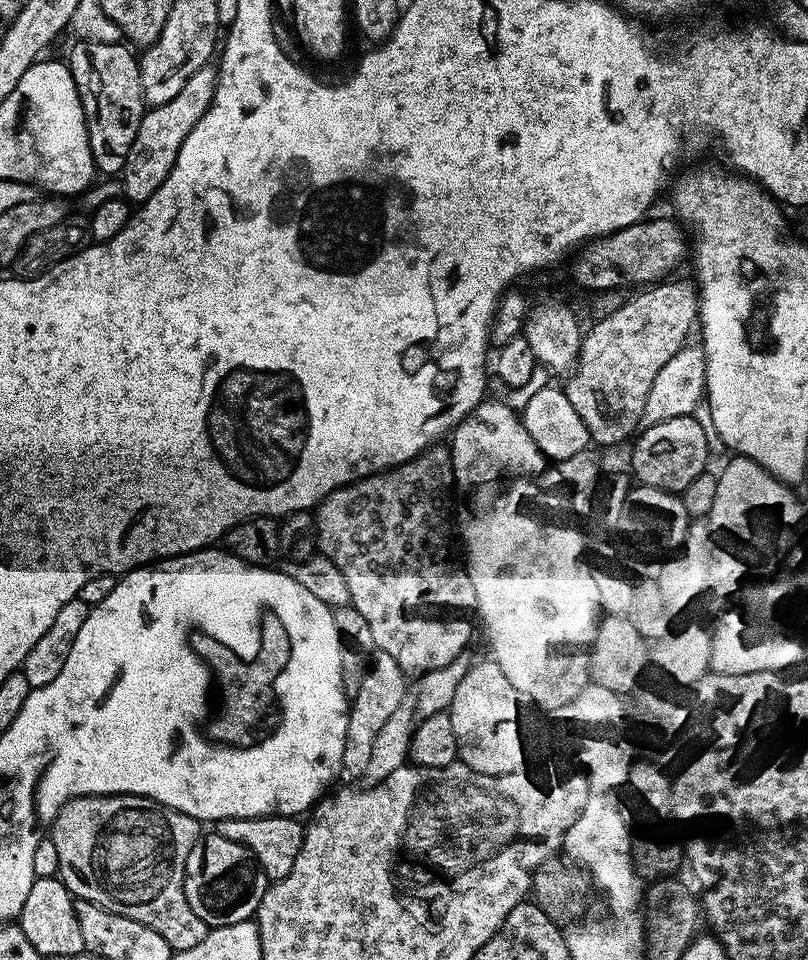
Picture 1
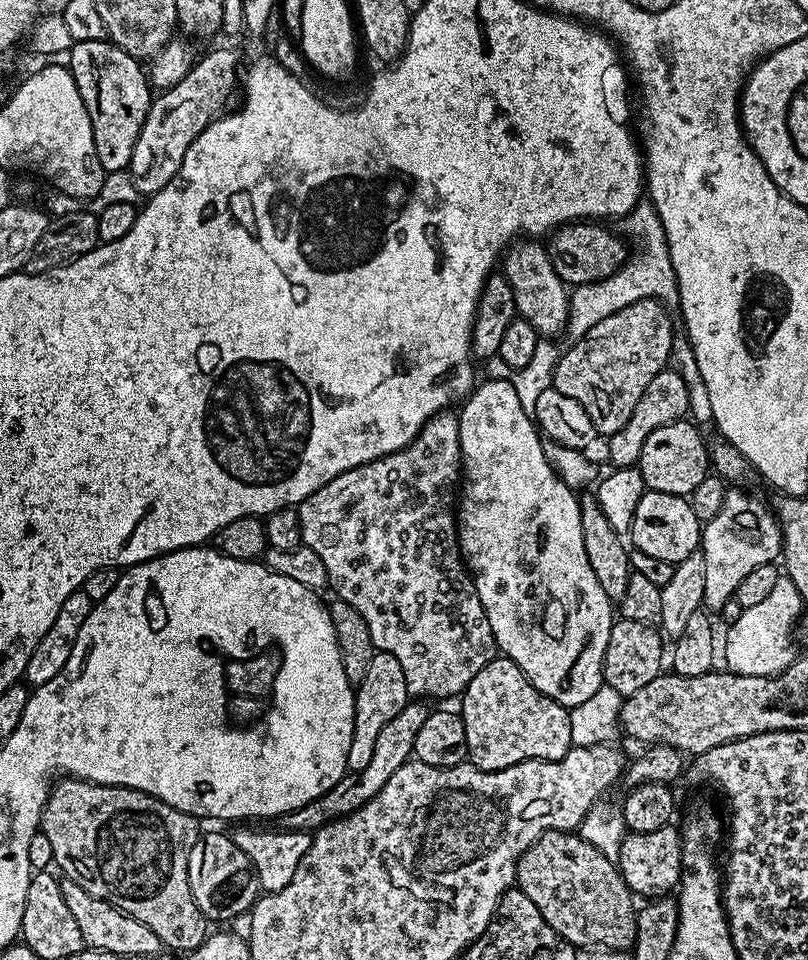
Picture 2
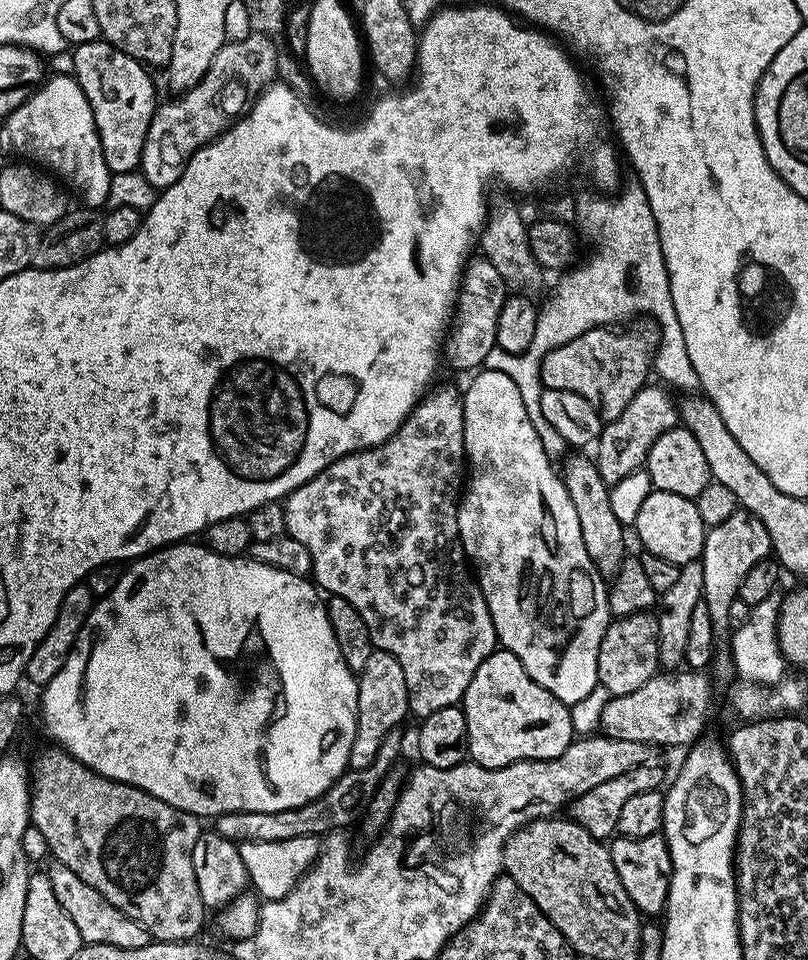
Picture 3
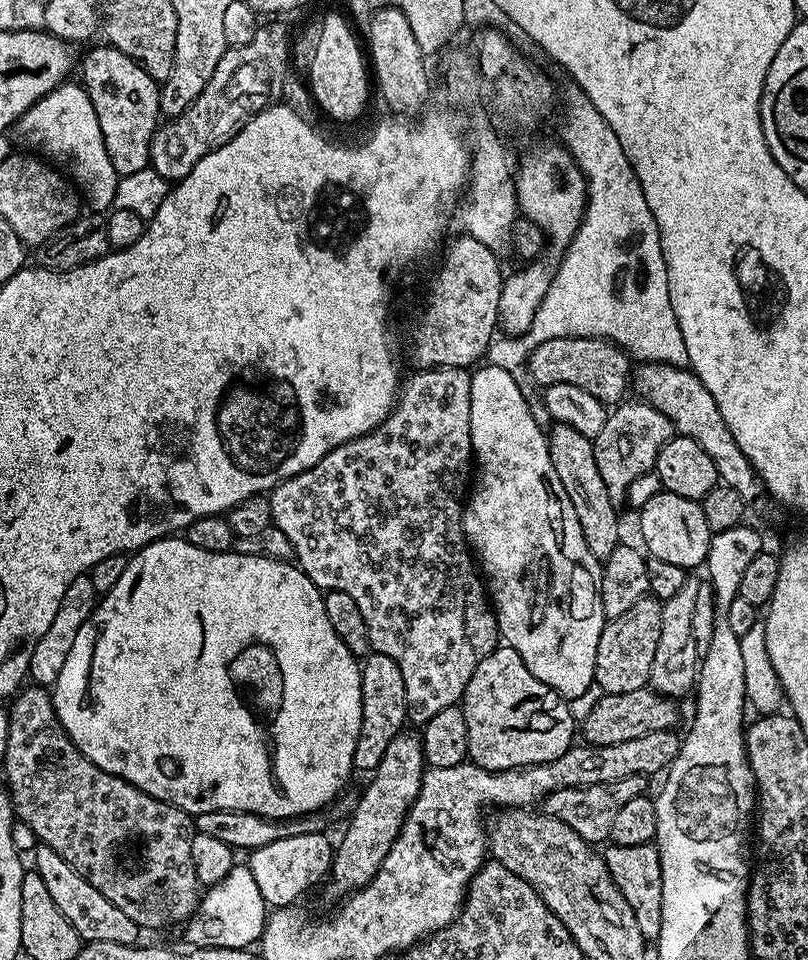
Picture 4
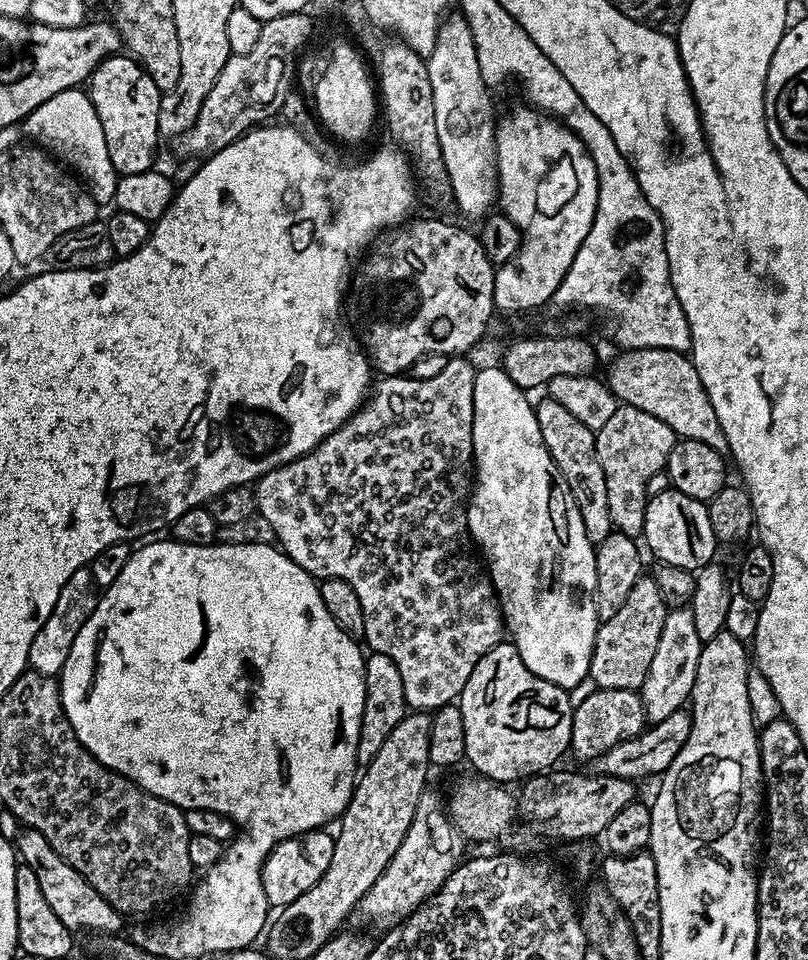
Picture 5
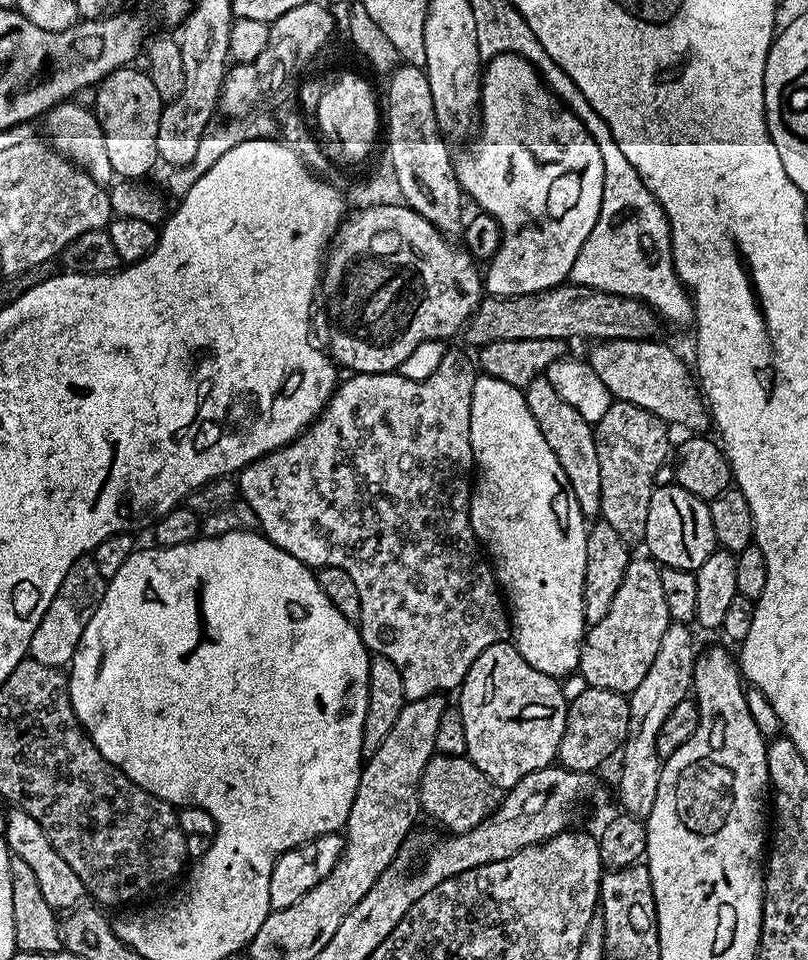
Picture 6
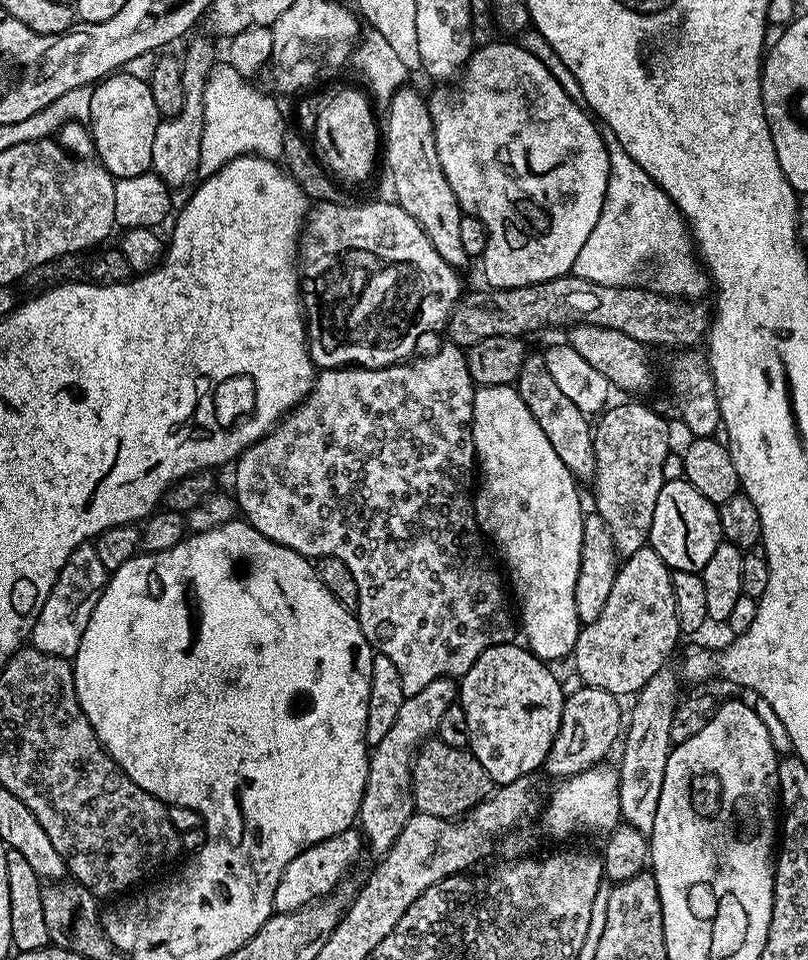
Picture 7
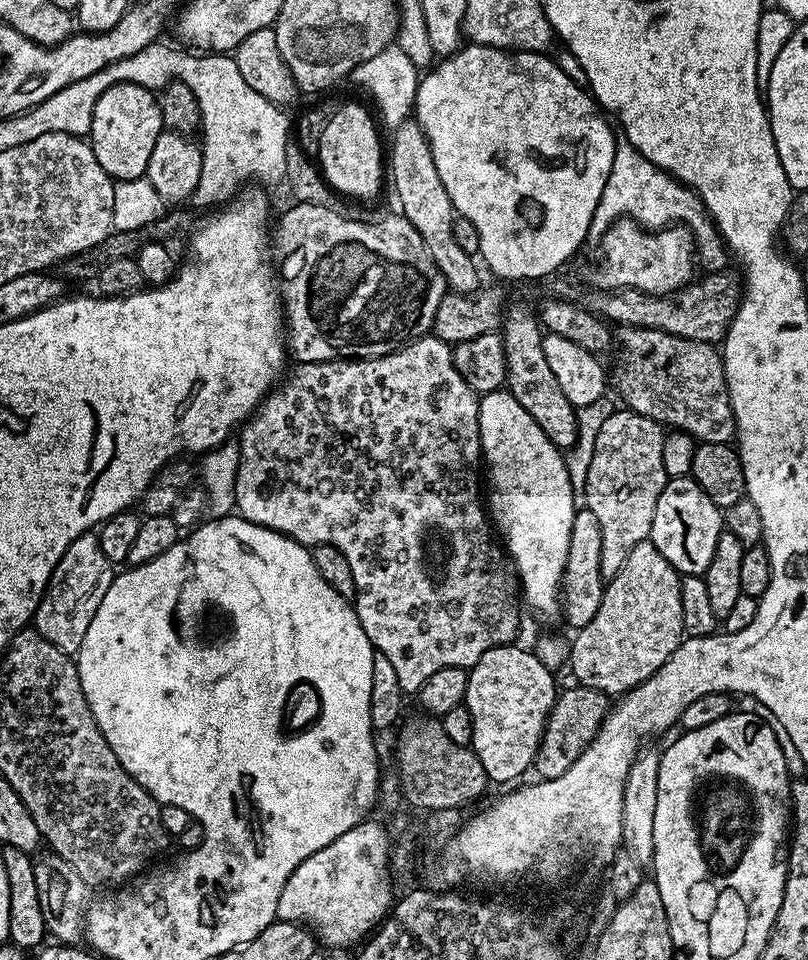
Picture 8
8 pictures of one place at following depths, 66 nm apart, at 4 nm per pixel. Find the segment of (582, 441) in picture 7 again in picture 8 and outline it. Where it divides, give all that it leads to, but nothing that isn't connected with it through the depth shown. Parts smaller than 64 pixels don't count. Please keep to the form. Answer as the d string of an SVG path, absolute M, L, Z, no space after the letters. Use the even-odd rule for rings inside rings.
M509 305L501 321L500 333L503 349L506 350L507 378L505 387L516 402L542 426L542 434L561 450L572 448L577 441L577 409L573 408L570 398L562 394L558 378L554 378L547 359L542 351L544 337L537 315L522 306Z

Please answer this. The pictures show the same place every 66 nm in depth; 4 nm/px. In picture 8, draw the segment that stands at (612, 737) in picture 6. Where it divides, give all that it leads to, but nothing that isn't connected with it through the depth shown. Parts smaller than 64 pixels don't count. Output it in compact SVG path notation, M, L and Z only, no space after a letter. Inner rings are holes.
M581 686L576 690L561 691L557 695L536 751L534 772L537 772L540 780L558 778L566 774L566 770L570 770L574 762L578 762L582 750L586 750L586 746L590 746L590 742L598 734L609 707L609 697L593 688Z

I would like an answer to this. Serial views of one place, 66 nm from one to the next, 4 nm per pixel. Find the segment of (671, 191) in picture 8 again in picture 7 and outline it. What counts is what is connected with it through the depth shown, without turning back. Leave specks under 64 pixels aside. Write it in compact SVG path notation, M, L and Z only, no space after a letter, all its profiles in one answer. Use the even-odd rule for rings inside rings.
M604 132L604 144L608 147L608 185L602 202L602 214L598 214L598 222L594 222L594 230L590 230L590 238L586 238L578 258L574 258L571 275L598 282L602 286L649 288L664 296L683 295L683 290L690 284L687 275L700 266L694 255L694 241L687 221L672 199L653 182L650 174L646 174L646 170L642 170L642 166L638 166L626 150L622 150L622 142L618 142L612 132ZM676 271L683 275L678 276Z

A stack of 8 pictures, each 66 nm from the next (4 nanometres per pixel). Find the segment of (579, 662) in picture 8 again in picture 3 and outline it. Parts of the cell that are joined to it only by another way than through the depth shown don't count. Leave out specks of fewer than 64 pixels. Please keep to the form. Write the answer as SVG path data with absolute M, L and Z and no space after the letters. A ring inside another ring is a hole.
M651 611L635 612L629 616L613 619L608 625L606 634L602 638L602 646L598 650L598 674L599 685L605 687L609 697L630 694L638 690L638 686L646 686L652 676L657 675L661 667L658 654L658 622Z

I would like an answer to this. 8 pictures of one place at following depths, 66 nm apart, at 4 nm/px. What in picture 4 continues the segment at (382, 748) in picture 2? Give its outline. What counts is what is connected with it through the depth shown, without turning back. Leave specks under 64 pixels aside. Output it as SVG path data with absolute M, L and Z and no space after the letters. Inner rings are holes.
M345 790L319 812L307 812L304 816L291 816L288 820L270 820L267 816L258 816L253 812L235 812L234 810L200 810L194 816L194 828L196 832L206 834L209 838L226 842L233 850L245 848L245 853L251 854L255 848L270 846L270 842L278 842L278 838L294 838L298 834L327 833L328 827L335 820L347 821L352 811L358 806L360 792Z

